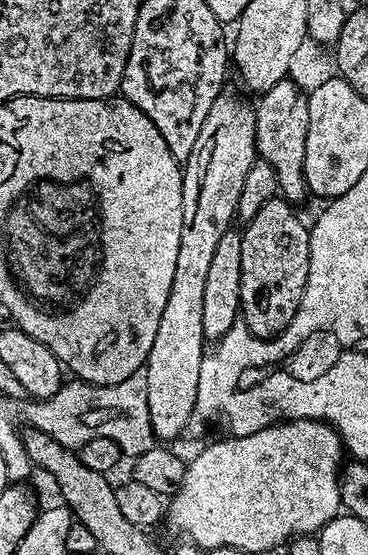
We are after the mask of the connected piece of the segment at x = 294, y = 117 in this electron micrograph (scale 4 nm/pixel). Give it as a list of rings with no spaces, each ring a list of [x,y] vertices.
[[[292,80],[273,84],[273,88],[262,91],[260,102],[255,106],[255,148],[258,157],[277,172],[279,194],[292,204],[299,204],[309,198],[305,180],[305,136],[309,132],[309,104],[307,94]]]

